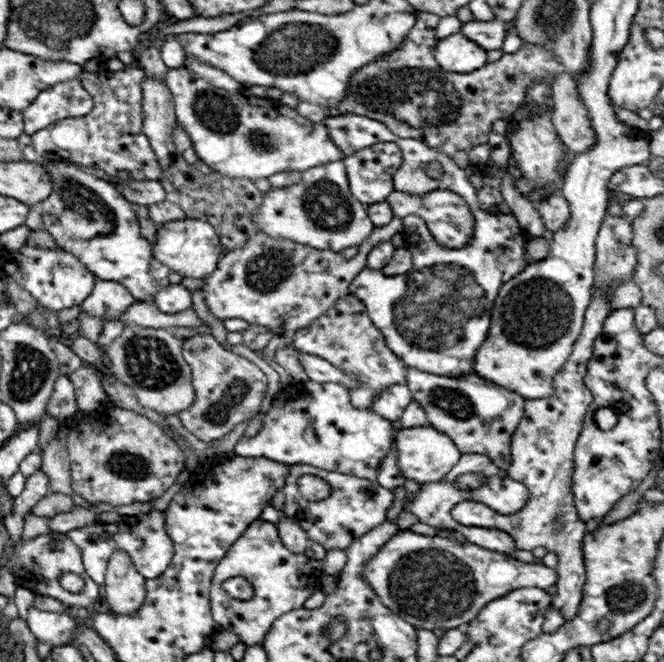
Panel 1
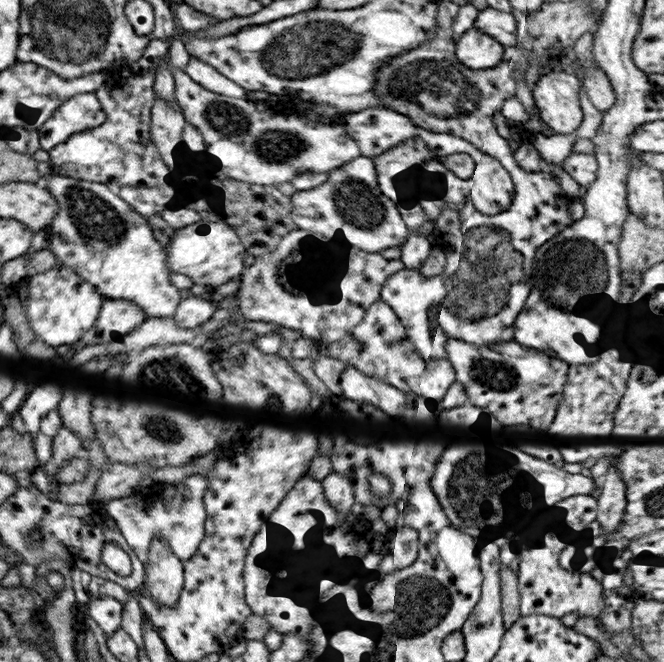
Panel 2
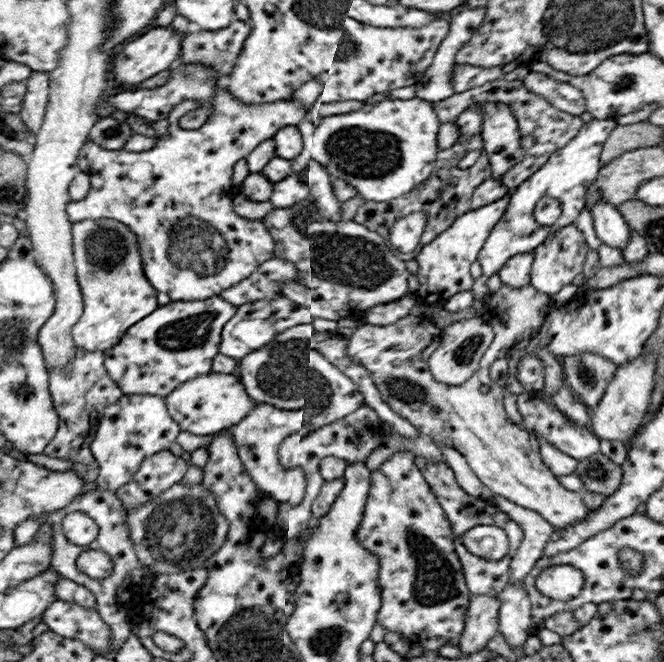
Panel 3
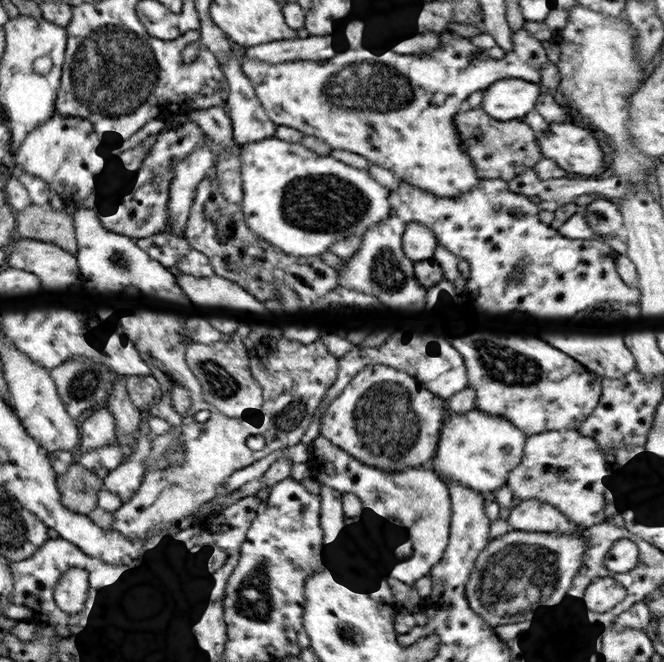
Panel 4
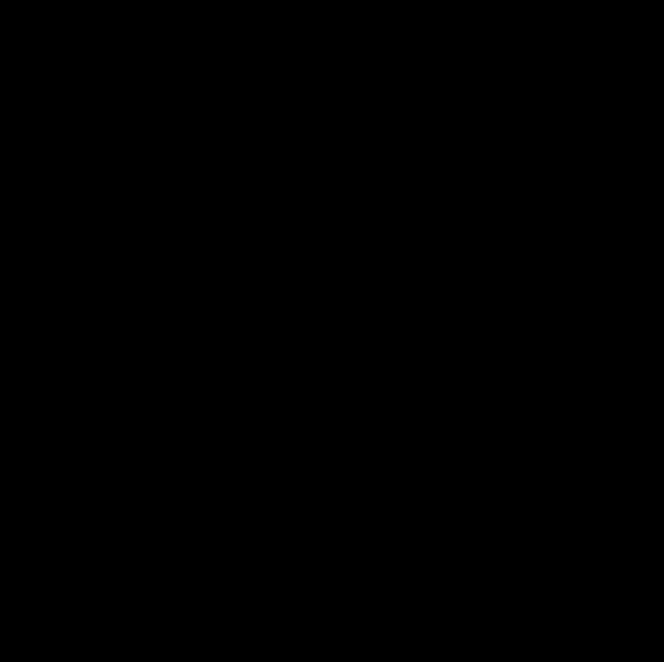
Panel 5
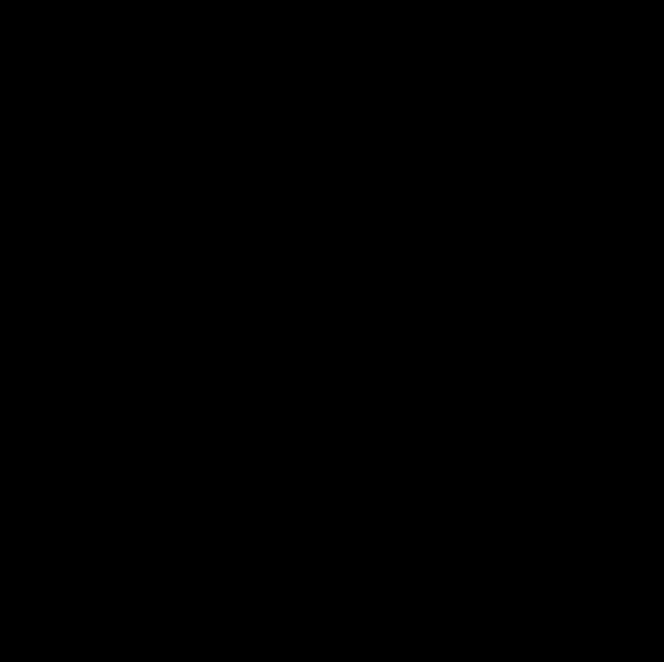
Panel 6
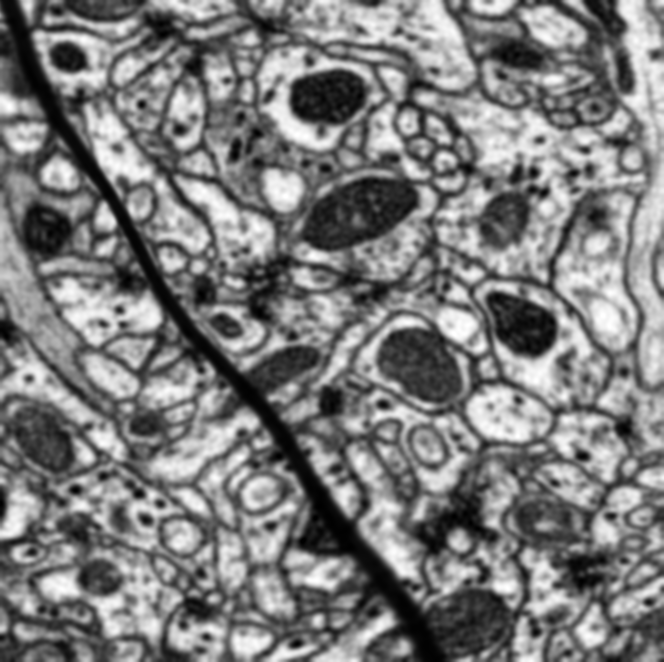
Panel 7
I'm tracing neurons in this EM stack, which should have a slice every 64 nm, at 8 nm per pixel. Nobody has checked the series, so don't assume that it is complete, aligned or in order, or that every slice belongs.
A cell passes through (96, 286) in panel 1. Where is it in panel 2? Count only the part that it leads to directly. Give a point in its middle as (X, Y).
(115, 319)

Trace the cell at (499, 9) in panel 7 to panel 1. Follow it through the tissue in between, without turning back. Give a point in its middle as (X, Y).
(457, 54)

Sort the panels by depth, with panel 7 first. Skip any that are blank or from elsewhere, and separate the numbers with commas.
7, 3, 4, 2, 1

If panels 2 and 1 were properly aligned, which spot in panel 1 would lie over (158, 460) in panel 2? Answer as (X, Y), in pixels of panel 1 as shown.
(126, 493)

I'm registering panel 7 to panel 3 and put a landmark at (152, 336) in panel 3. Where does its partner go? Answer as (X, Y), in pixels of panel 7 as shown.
(556, 329)

